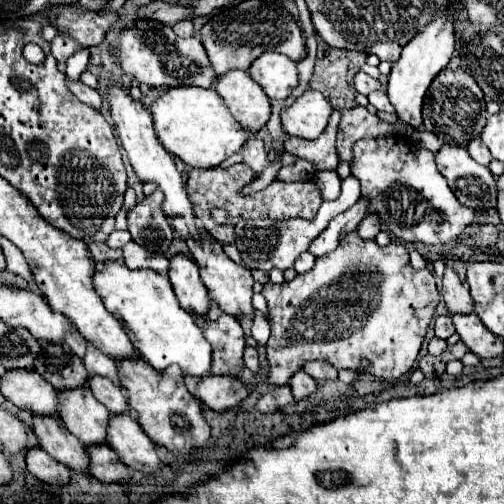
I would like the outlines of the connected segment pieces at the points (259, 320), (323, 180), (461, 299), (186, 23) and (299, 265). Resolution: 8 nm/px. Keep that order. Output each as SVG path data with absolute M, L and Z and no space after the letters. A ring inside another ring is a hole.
M258 312L258 316L252 320L252 336L258 344L266 344L270 338L270 324L266 320L266 316L262 312Z
M334 170L316 172L314 182L320 188L324 200L336 200L340 196L340 178L338 178L338 174Z
M446 268L444 272L440 294L450 314L470 314L474 310L474 302L470 298L466 284L460 282L458 274L452 268Z
M180 20L172 28L174 28L178 38L190 38L190 36L194 36L194 26L192 26L190 20Z
M304 252L300 258L296 259L294 268L296 268L298 274L306 274L306 272L310 272L314 268L315 260L316 256L310 252Z

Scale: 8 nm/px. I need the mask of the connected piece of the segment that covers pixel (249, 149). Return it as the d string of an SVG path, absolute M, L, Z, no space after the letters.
M256 136L248 146L244 146L242 150L242 164L250 166L250 170L254 174L262 174L268 166L270 166L270 160L268 160L268 154L264 150L264 142L262 142L262 136Z

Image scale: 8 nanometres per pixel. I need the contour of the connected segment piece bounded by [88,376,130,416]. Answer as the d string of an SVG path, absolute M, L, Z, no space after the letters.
M92 376L92 382L88 386L90 386L92 394L96 396L96 400L102 402L110 414L118 416L118 414L126 414L130 410L128 398L124 396L124 392L118 386L114 386L108 378Z

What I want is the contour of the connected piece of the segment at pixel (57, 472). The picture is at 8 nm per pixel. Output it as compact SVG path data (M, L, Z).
M32 448L26 452L26 464L28 464L28 472L32 476L36 476L42 482L48 482L52 486L68 486L70 480L70 470L56 462L48 452L44 452L42 448Z

